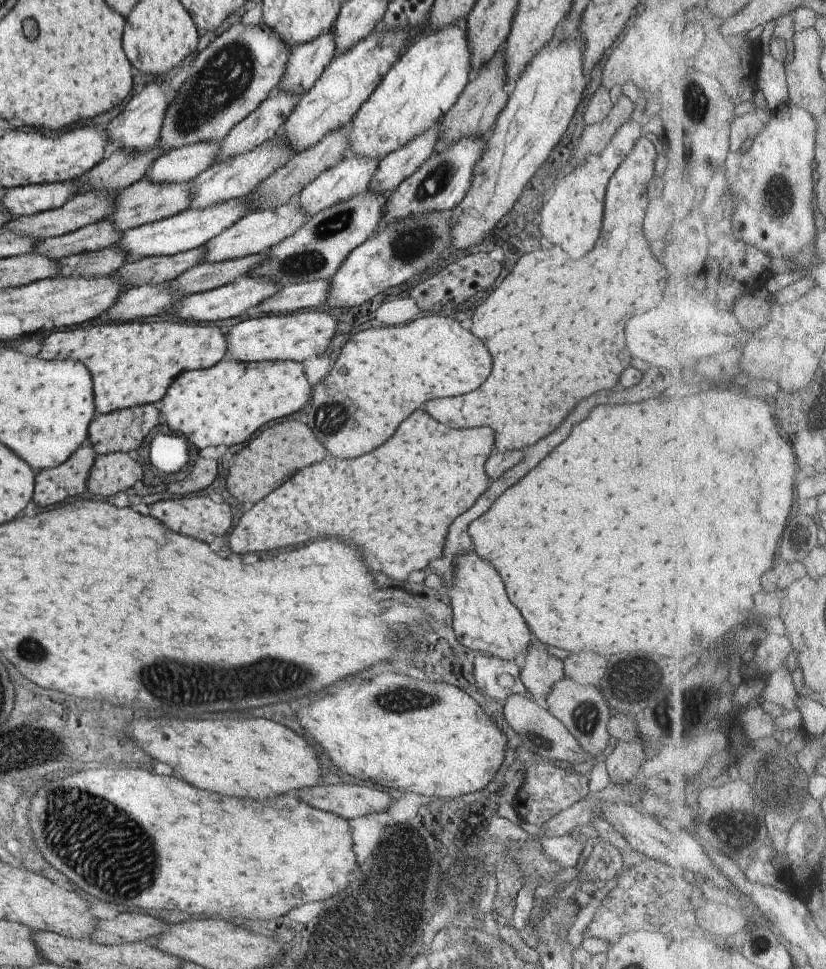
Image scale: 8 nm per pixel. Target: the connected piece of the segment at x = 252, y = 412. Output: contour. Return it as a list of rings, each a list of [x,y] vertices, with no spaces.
[[[223,358],[209,368],[195,369],[177,375],[160,398],[159,420],[165,423],[169,430],[183,434],[197,450],[205,446],[213,448],[219,444],[228,447],[249,440],[249,436],[255,434],[261,426],[297,412],[309,400],[309,394],[311,394],[311,388],[304,377],[301,363],[295,361],[248,363]]]

